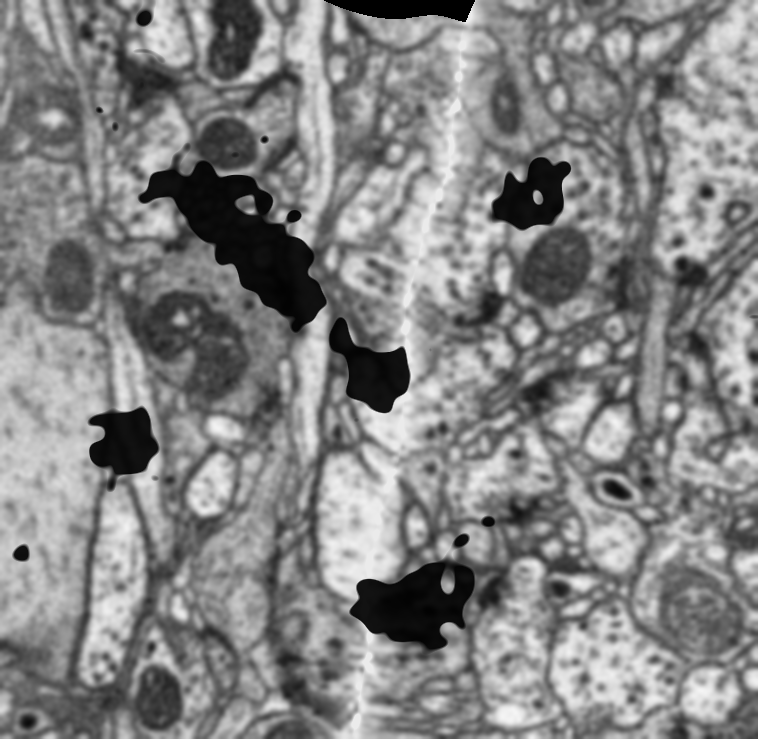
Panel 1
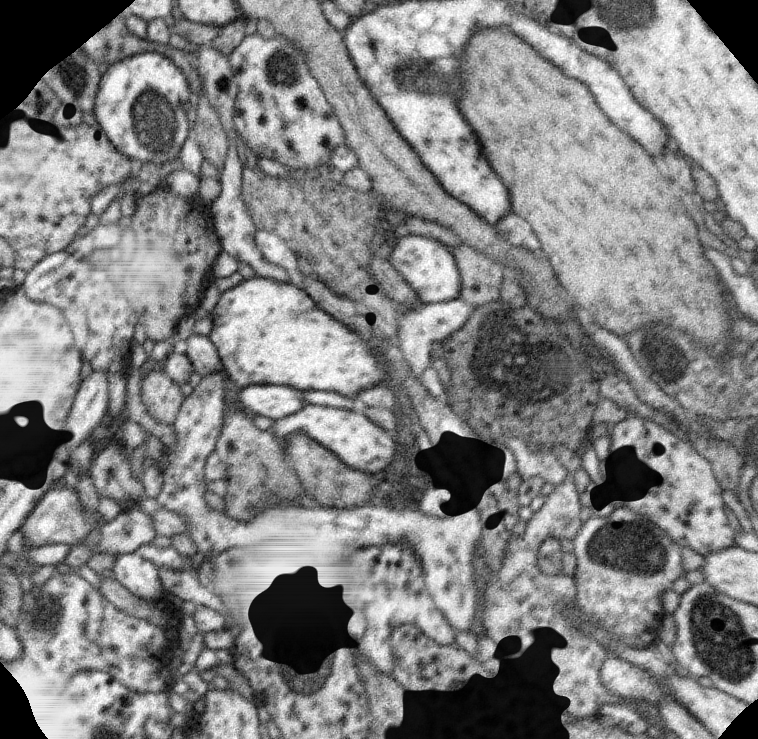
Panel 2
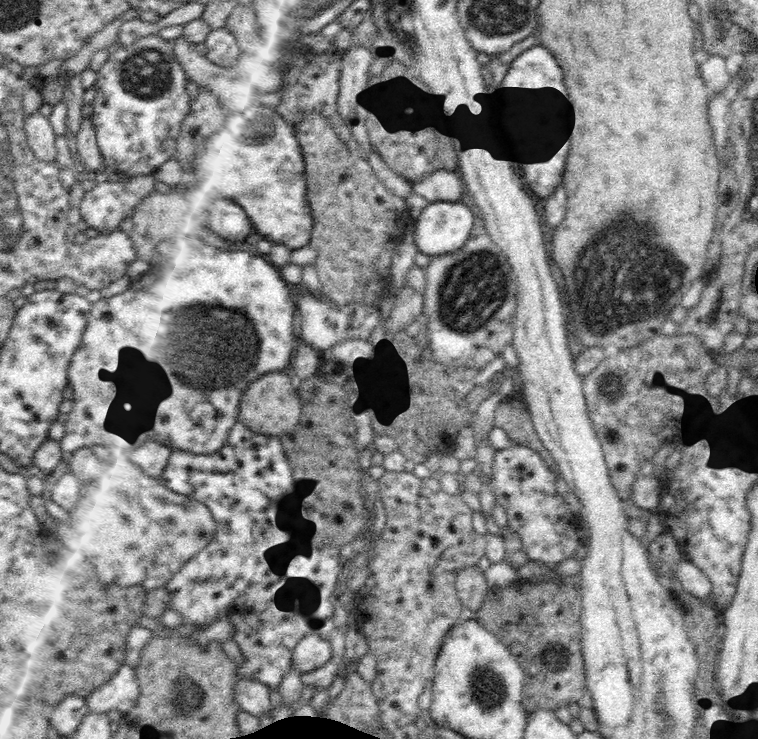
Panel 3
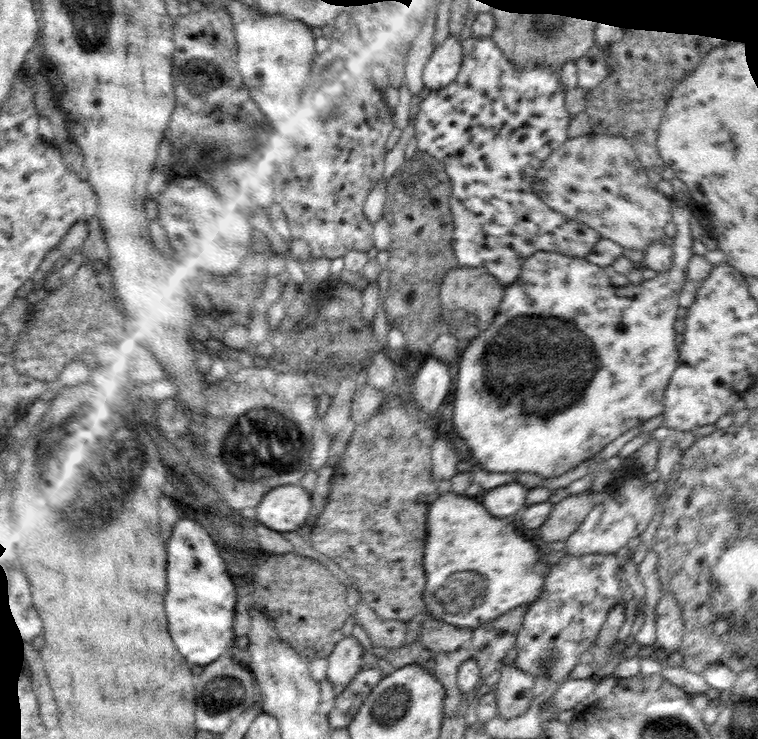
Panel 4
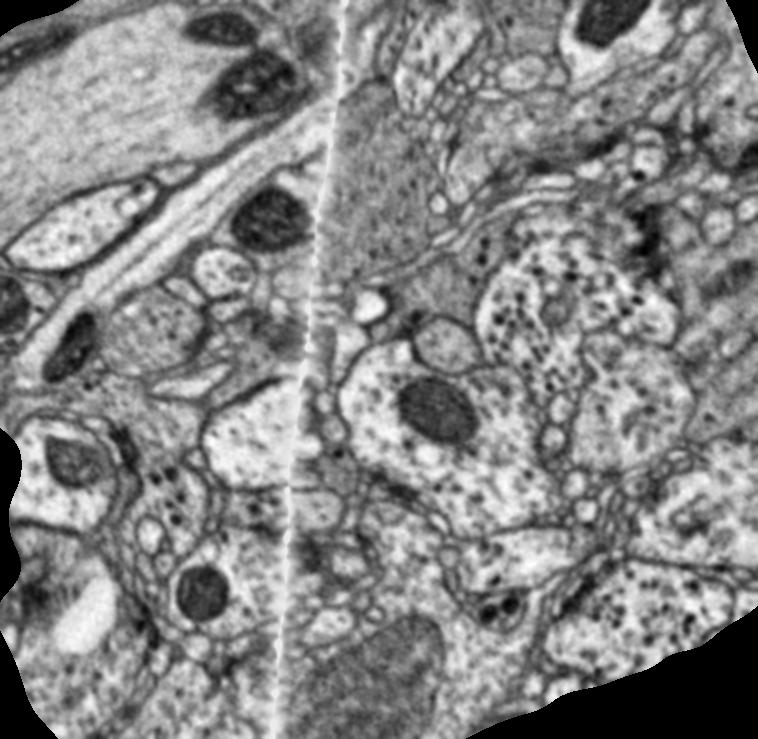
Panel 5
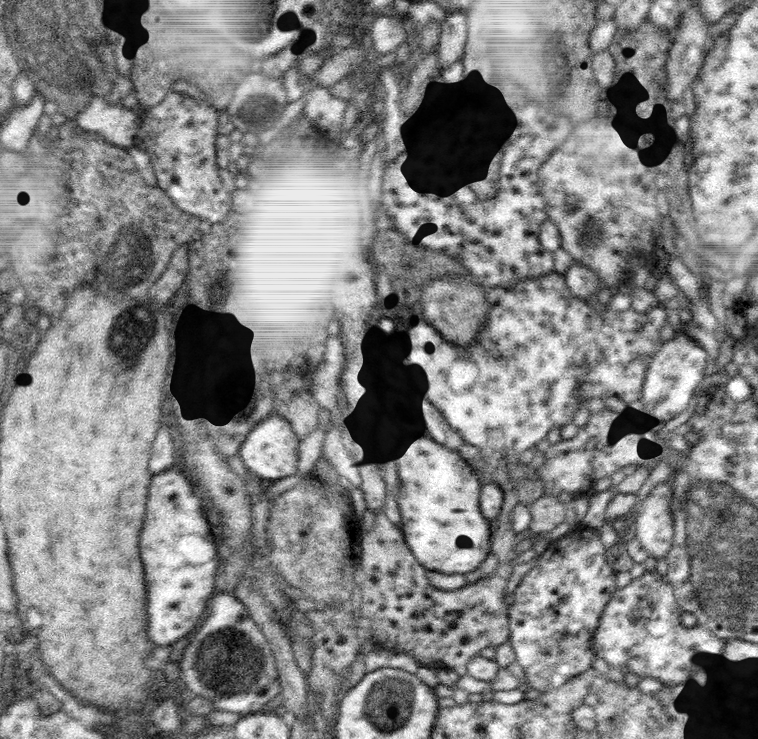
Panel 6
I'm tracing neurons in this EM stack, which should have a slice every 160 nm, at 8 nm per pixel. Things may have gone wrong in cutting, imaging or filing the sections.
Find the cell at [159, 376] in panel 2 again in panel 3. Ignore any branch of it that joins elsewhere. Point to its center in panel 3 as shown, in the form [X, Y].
[153, 220]

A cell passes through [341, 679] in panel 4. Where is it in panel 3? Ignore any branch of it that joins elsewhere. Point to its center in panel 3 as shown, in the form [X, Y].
[356, 61]

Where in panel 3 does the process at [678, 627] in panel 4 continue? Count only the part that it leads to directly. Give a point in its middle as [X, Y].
[40, 138]

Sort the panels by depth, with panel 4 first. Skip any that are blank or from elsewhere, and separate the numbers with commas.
4, 3, 5, 6, 1, 2

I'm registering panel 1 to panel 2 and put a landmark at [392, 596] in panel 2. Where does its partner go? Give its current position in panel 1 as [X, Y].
[441, 246]

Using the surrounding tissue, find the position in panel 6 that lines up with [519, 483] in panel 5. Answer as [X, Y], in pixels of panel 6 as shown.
[610, 325]

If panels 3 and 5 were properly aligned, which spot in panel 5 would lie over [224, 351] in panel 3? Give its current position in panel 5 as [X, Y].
[438, 397]

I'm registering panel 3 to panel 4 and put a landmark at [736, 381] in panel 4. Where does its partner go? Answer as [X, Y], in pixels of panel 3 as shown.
[14, 345]

